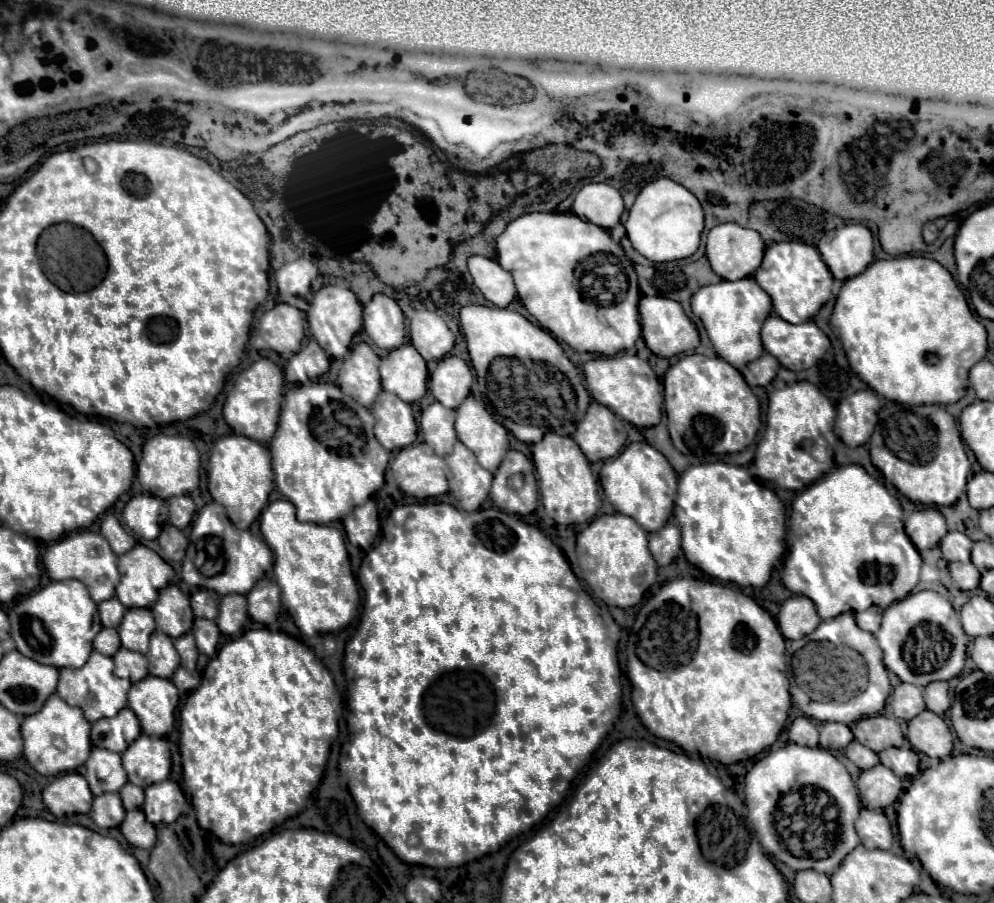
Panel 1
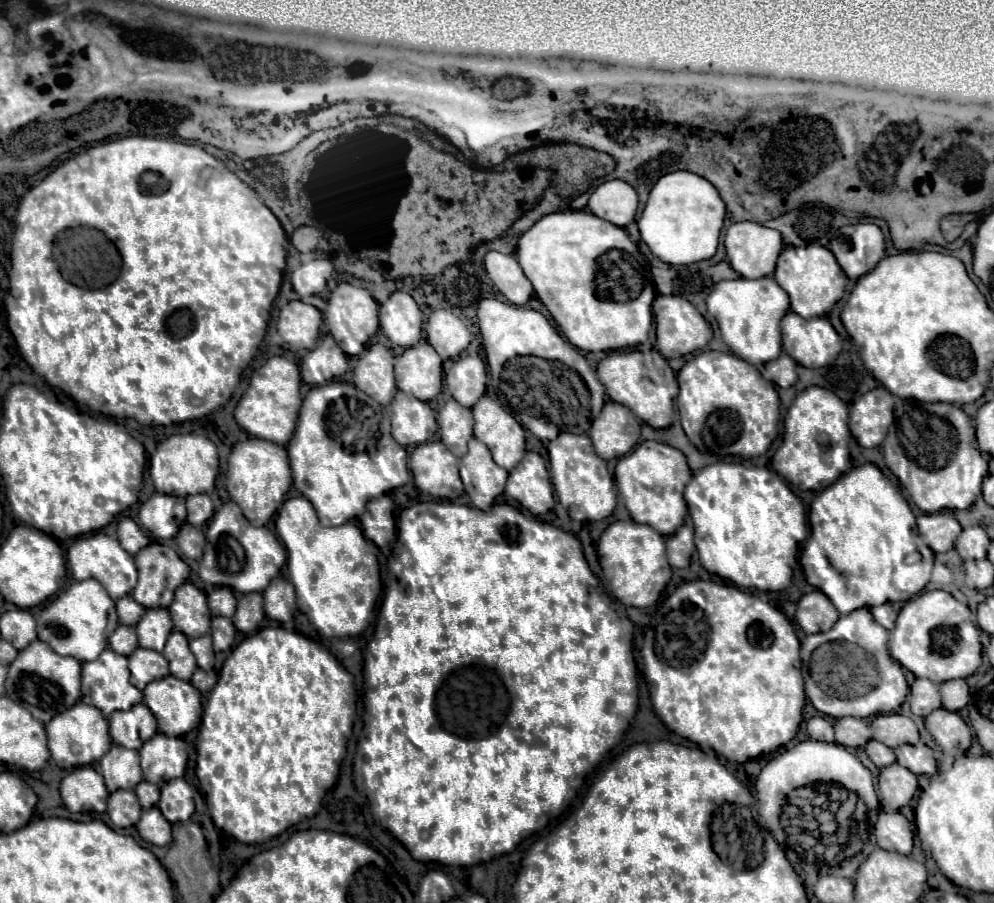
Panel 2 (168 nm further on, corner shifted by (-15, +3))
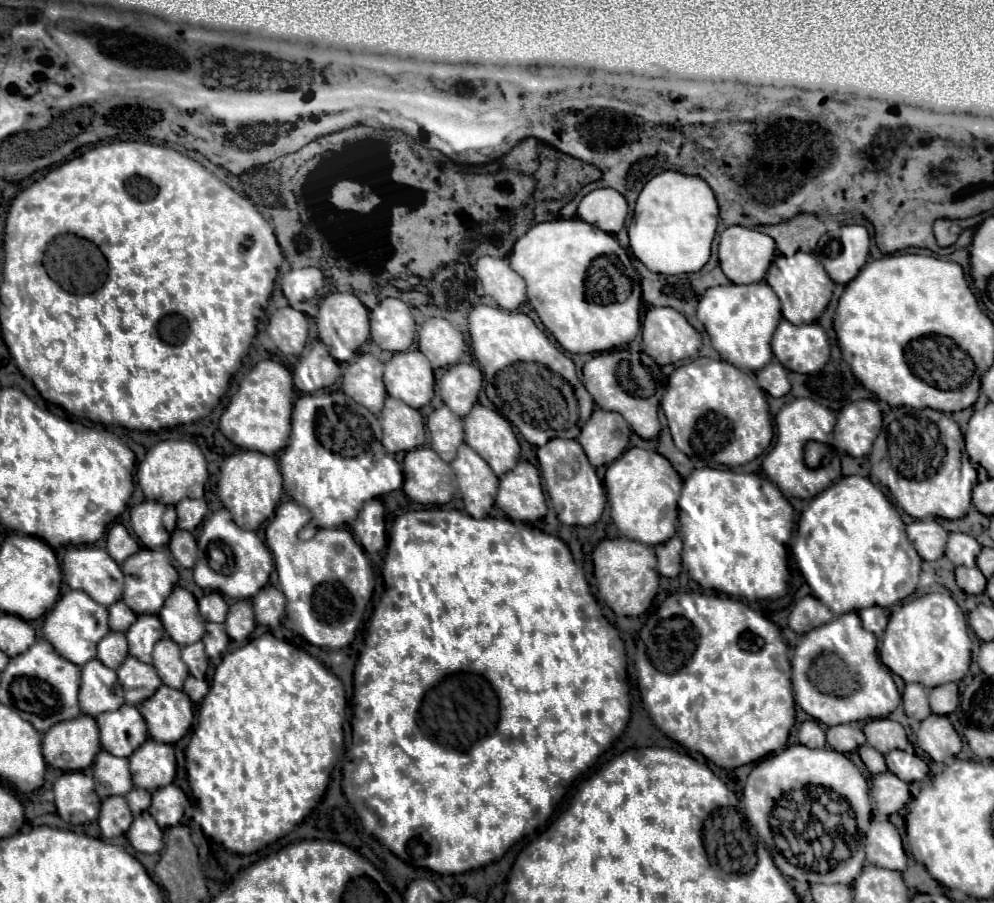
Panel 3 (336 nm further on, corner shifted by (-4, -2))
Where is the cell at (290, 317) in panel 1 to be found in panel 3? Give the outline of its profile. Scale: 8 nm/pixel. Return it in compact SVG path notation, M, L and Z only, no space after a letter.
M292 307L276 309L268 323L268 335L284 355L300 355L308 337L308 319Z

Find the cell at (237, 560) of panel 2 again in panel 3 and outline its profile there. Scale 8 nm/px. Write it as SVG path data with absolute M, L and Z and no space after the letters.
M218 509L204 521L198 535L198 561L194 565L194 581L202 589L220 591L232 599L254 597L270 579L274 569L274 557L262 539L254 531L240 529L228 509Z

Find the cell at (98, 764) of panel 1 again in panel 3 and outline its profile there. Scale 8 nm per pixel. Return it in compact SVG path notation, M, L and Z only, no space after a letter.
M100 751L94 763L94 779L100 799L110 795L126 795L128 789L132 789L128 759Z

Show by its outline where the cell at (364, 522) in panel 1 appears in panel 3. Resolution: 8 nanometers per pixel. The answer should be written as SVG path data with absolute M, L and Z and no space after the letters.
M378 499L366 501L358 519L352 525L352 533L358 537L366 553L376 553L386 547L386 523L384 505Z

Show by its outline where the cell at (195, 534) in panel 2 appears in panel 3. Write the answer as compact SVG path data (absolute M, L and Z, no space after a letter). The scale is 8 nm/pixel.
M176 529L172 533L172 539L170 539L170 553L172 557L186 569L194 567L196 563L196 539L192 533L188 531L182 531L182 529Z

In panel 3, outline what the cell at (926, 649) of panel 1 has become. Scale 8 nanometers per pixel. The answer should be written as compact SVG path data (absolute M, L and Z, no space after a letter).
M928 593L898 605L892 611L882 637L880 659L906 683L920 683L928 689L960 681L970 667L970 647L966 615L948 593Z

